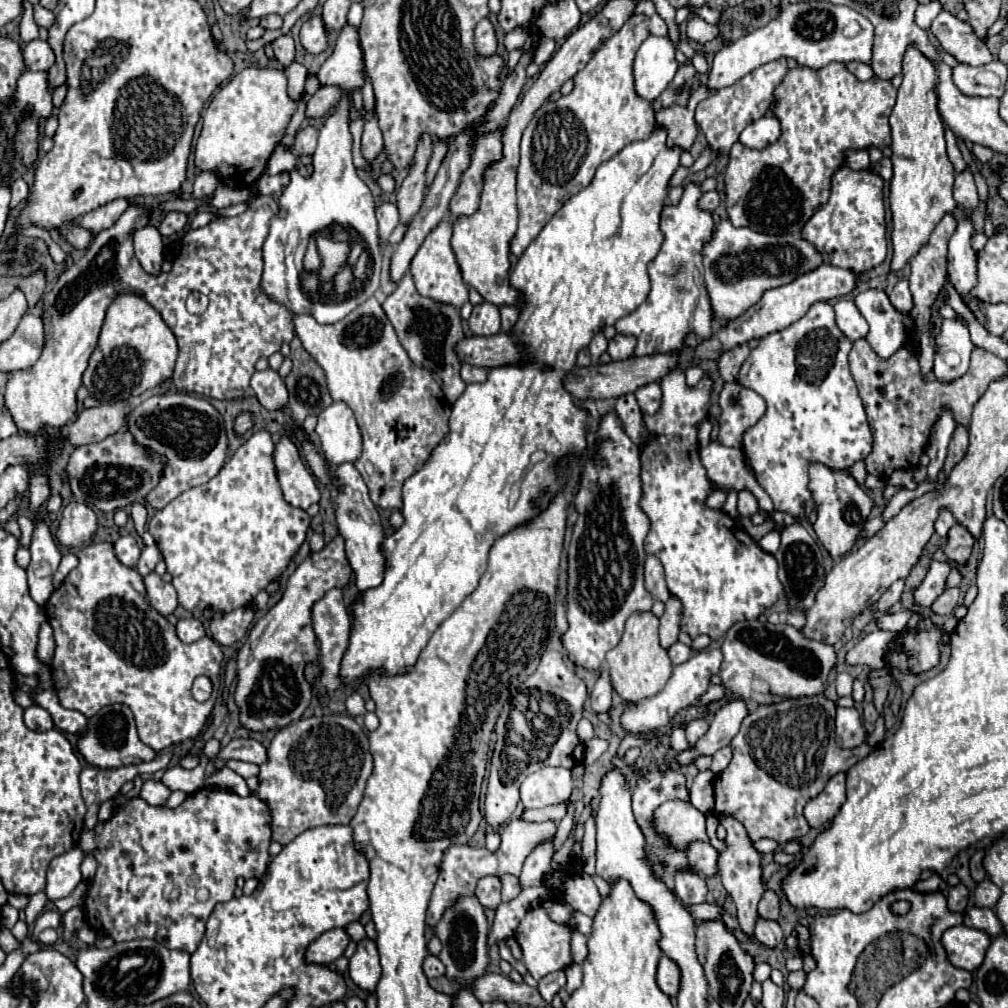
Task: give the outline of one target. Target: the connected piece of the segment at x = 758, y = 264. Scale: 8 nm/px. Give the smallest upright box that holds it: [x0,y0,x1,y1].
[701,220,823,320]

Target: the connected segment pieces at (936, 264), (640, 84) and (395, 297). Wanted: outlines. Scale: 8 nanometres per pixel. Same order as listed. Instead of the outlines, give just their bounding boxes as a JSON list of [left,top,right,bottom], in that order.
[[909,214,957,376],[633,36,677,102],[383,274,467,404]]

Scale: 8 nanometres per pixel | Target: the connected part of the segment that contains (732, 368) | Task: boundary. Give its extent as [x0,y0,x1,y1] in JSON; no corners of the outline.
[719,344,749,382]

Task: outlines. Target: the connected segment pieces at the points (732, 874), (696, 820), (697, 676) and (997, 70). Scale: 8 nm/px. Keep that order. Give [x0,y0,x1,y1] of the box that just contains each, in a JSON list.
[[719,814,765,936],[655,800,707,848],[621,646,723,734],[953,60,1007,98]]

